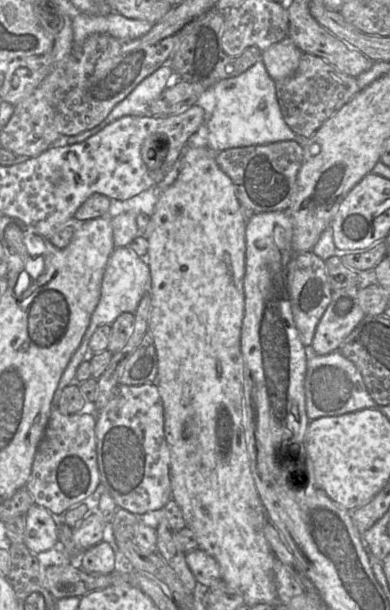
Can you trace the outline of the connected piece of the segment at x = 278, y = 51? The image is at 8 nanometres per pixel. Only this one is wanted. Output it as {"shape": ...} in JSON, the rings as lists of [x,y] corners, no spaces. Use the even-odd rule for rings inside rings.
{"shape":[[[289,36],[262,52],[262,61],[269,76],[275,81],[292,77],[300,63],[302,51]]]}

